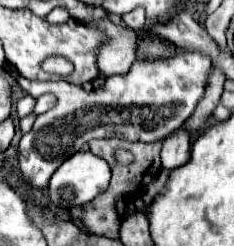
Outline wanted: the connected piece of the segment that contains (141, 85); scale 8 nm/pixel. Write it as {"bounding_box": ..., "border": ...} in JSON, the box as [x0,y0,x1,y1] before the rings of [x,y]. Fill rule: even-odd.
{"bounding_box":[18,52,210,190],"border":[[[178,52],[174,58],[160,58],[160,60],[136,60],[132,68],[126,74],[114,74],[108,76],[104,82],[104,88],[86,92],[82,86],[74,86],[66,80],[60,82],[42,82],[42,80],[28,80],[18,76],[18,84],[28,94],[46,94],[52,92],[58,96],[58,104],[48,110],[46,114],[40,114],[28,134],[20,140],[20,170],[22,178],[36,190],[46,190],[48,180],[52,178],[54,170],[72,154],[82,150],[92,138],[128,138],[136,142],[156,142],[158,138],[168,136],[170,132],[178,130],[194,112],[196,104],[200,102],[206,78],[210,72],[210,56],[204,52]]]}

